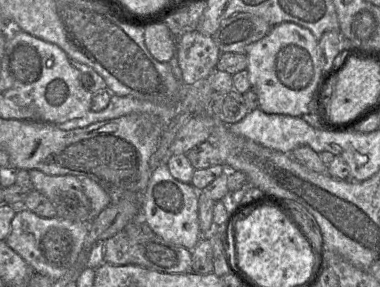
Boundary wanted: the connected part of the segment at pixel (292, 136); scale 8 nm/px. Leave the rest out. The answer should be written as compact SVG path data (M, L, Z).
M259 108L249 112L239 122L227 126L228 129L236 135L244 136L264 147L286 154L291 154L294 149L303 145L307 145L315 152L321 153L321 151L323 151L322 149L328 150L331 148L333 141L337 141L333 140L336 138L332 136L338 135L338 132L333 132L326 128L314 128L301 117L282 114L267 114Z

